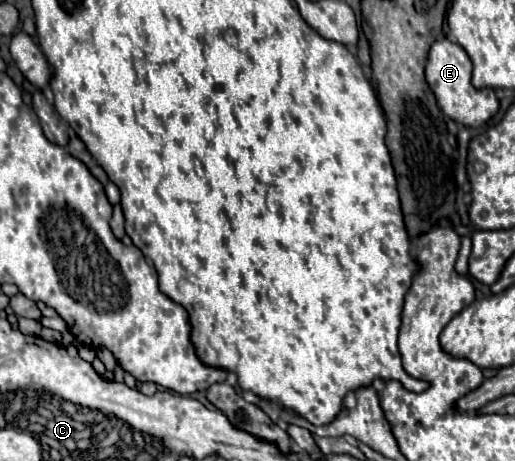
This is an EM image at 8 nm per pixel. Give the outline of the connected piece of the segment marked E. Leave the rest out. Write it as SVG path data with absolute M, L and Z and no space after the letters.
M439 39L431 45L425 77L439 103L439 109L461 125L481 127L499 111L499 101L491 89L475 89L471 85L471 59L463 47L449 39Z

